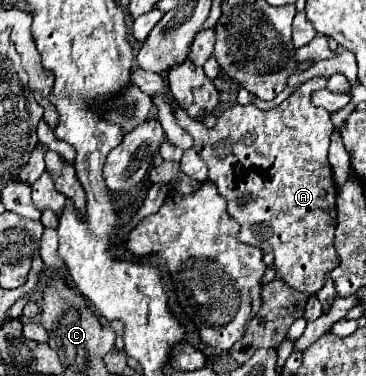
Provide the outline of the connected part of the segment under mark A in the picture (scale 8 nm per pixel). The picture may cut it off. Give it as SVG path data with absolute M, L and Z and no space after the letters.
M135 70L131 74L131 82L137 84L143 92L147 92L151 98L163 96L169 102L177 124L193 136L193 150L203 158L209 168L207 180L217 186L217 192L227 200L229 216L241 226L239 242L259 244L263 252L271 252L275 256L275 280L283 280L287 286L309 296L321 290L325 274L331 272L339 262L333 248L333 232L337 224L337 186L327 160L333 124L329 120L329 112L325 108L313 106L311 102L311 94L315 90L323 90L327 86L327 80L327 76L315 76L303 82L287 100L283 100L271 110L261 110L255 104L237 104L233 108L227 108L217 118L217 124L213 128L205 128L203 122L189 118L181 108L177 108L177 102L169 94L167 82L161 74L145 70Z

